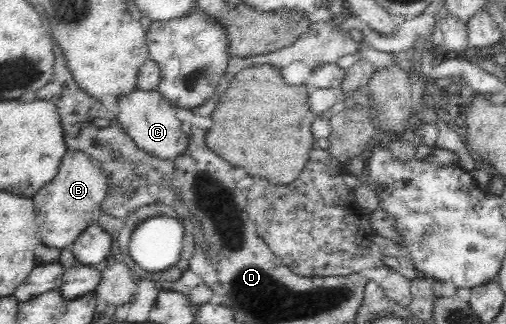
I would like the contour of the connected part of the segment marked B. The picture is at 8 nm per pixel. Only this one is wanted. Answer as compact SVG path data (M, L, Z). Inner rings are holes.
M67 150L54 181L40 189L40 193L34 197L40 241L56 249L72 245L78 239L78 235L90 225L94 209L101 206L107 189L107 175L87 153Z

